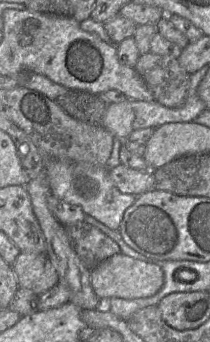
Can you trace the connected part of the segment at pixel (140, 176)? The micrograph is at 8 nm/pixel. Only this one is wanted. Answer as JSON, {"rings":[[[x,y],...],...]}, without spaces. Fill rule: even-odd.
{"rings":[[[120,163],[110,169],[109,174],[121,193],[139,196],[147,191],[156,190],[152,169],[136,170]]]}

